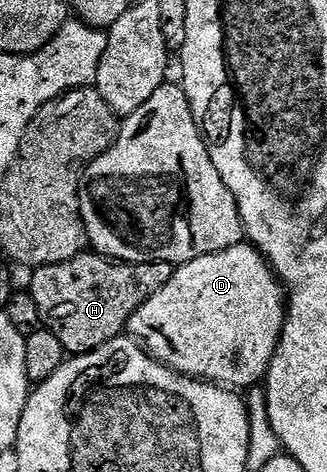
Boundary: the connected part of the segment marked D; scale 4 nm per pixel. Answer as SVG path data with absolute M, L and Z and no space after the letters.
M242 242L174 267L171 282L167 282L163 290L151 294L151 298L135 310L127 332L159 363L184 376L207 380L223 388L248 390L260 385L269 372L285 325L286 307L287 293L273 267L252 244Z

